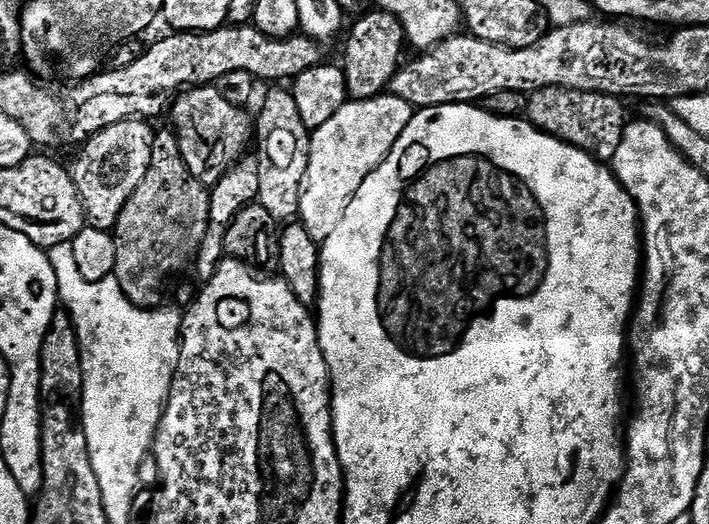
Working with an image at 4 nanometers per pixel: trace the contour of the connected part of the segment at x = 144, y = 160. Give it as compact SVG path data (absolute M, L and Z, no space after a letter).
M144 118L114 122L114 126L106 126L106 130L83 141L84 149L81 150L76 165L71 165L70 171L84 204L87 227L103 232L115 229L126 202L134 190L138 190L142 178L146 178L154 135L154 128L148 124L151 123Z

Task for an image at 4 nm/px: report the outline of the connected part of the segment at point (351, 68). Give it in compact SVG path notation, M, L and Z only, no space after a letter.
M383 10L366 12L353 24L356 25L344 44L344 60L342 59L346 90L352 100L372 100L389 91L397 70L402 67L400 55L406 49L404 27L394 14Z

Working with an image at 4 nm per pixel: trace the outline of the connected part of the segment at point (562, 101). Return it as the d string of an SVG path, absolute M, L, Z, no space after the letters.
M543 88L528 96L528 110L526 119L538 130L542 130L547 136L558 138L586 154L590 154L595 160L610 162L614 154L618 154L618 145L622 143L622 134L626 117L624 117L625 101L619 96L607 96L601 92L583 92L582 90L570 90L569 88Z

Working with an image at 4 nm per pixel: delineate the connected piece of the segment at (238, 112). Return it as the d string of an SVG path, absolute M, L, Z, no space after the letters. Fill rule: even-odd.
M214 86L189 88L180 93L170 105L172 116L171 131L178 137L178 146L182 150L182 158L205 186L215 186L228 173L233 165L249 151L254 144L254 120L245 109L230 106L222 94Z

